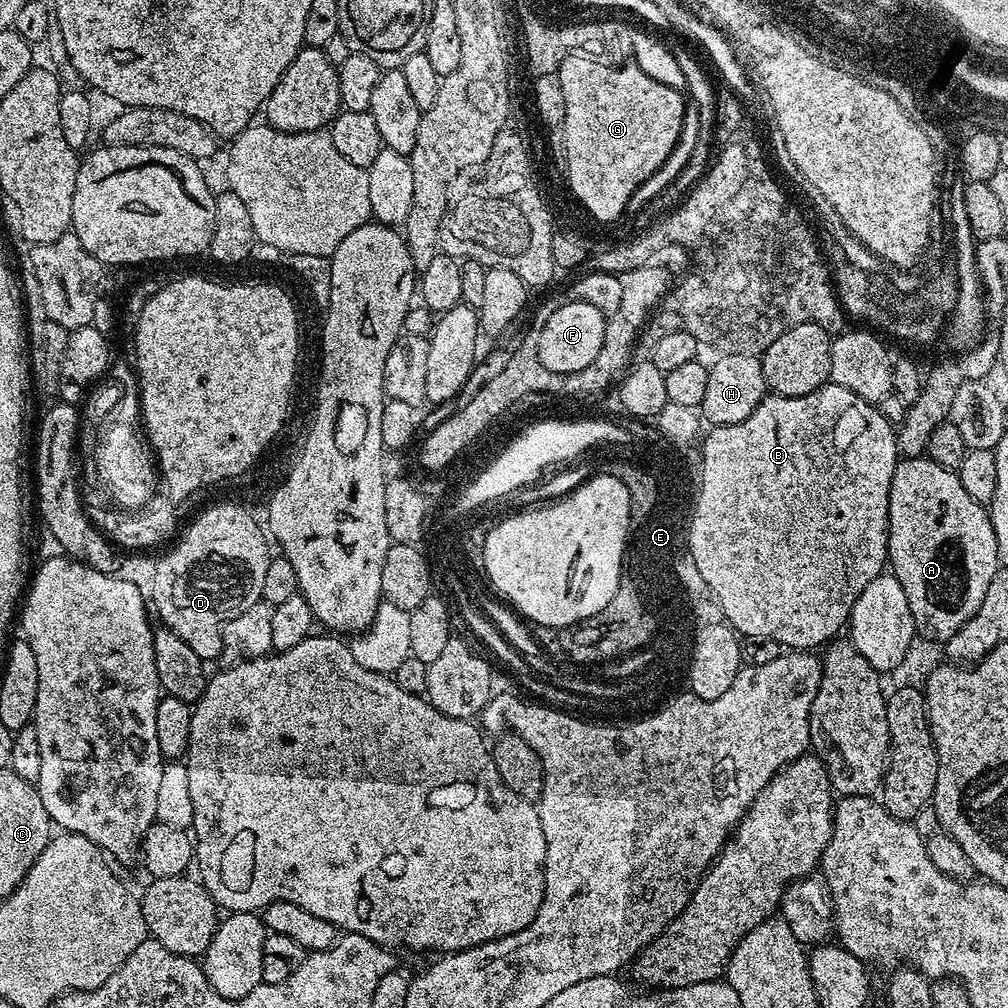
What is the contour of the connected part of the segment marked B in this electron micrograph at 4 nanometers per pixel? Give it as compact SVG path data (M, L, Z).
M831 382L819 388L817 392L811 392L805 396L777 396L775 394L765 395L764 401L756 407L754 414L750 414L750 418L746 418L737 424L730 426L722 426L721 428L713 427L712 433L705 435L702 440L702 455L700 458L700 481L699 492L696 494L695 512L692 518L692 524L689 526L688 534L688 550L691 554L694 565L697 566L698 573L705 579L706 585L713 594L714 600L720 604L721 610L724 611L724 619L736 629L741 637L761 636L762 638L777 640L788 650L816 650L816 647L827 645L833 639L832 636L840 627L849 623L852 607L854 602L862 594L862 590L866 590L866 586L870 586L870 582L874 582L874 578L878 578L888 564L888 495L890 494L890 486L894 478L894 470L898 463L898 432L894 425L882 415L877 405L871 404L868 400L863 400L858 394L854 394L850 390L846 390L842 386Z

